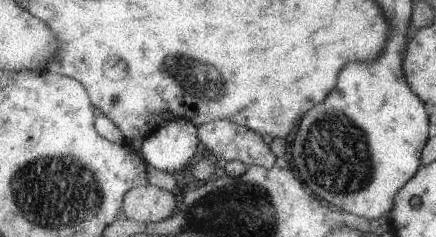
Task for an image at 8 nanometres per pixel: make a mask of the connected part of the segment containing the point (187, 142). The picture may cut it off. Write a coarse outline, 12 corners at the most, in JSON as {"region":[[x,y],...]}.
{"region":[[179,118],[143,140],[155,169],[186,171],[199,144],[198,127]]}

